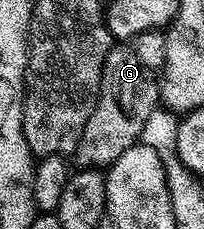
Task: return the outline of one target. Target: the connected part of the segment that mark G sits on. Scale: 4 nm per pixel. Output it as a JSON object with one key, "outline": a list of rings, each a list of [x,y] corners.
{"outline":[[[151,29],[142,35],[134,35],[128,41],[116,41],[107,55],[104,57],[104,70],[100,80],[100,94],[96,100],[94,111],[90,119],[86,119],[86,127],[82,131],[82,139],[78,139],[78,147],[74,154],[74,160],[80,167],[107,167],[113,165],[130,147],[138,144],[142,129],[161,104],[160,99],[160,74],[164,68],[164,33]]]}

